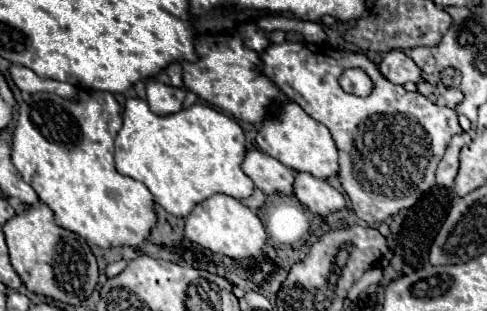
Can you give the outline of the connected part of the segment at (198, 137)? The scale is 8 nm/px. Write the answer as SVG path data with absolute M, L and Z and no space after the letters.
M128 99L114 161L118 173L142 181L168 213L186 217L196 203L214 193L228 193L236 199L252 195L254 183L240 169L244 155L242 127L210 105L194 103L172 115L156 115L146 101Z

